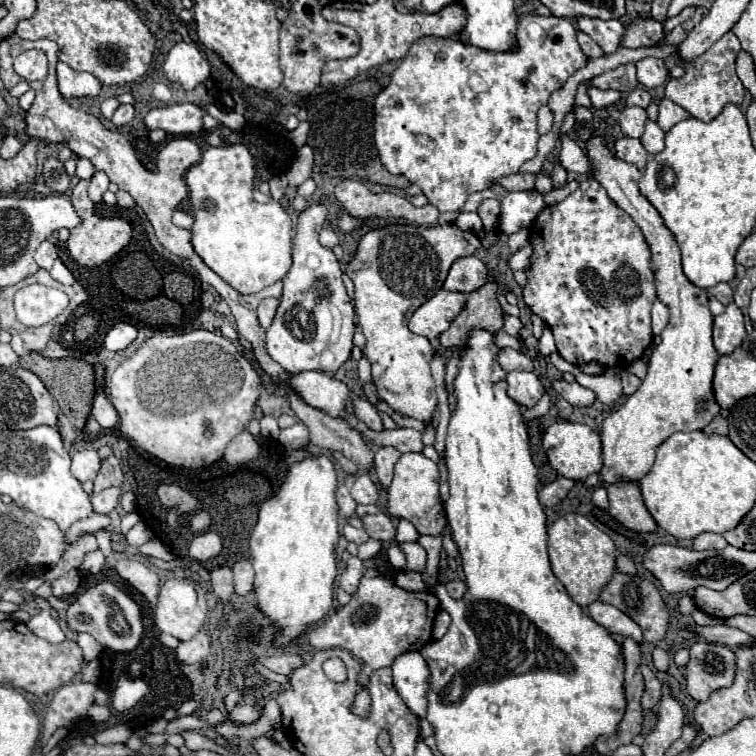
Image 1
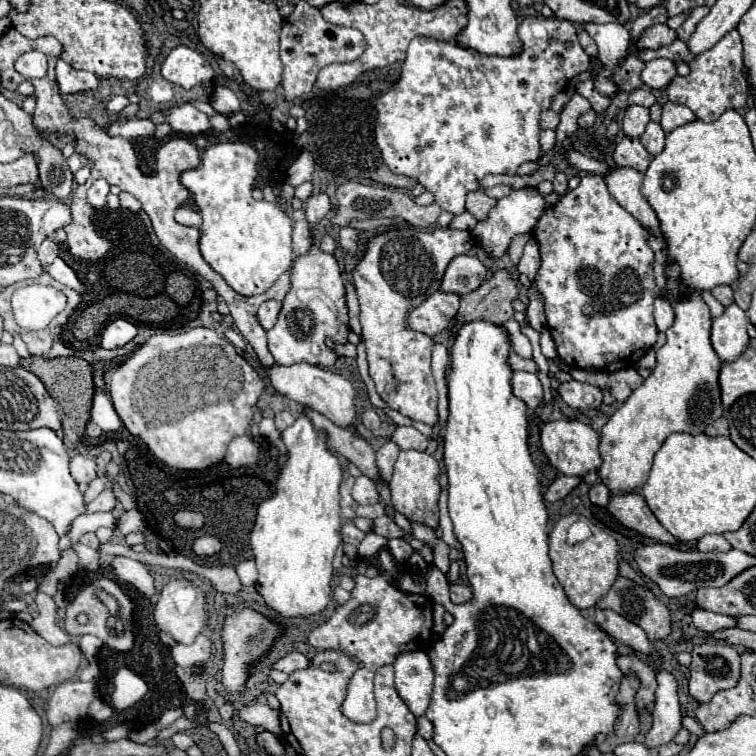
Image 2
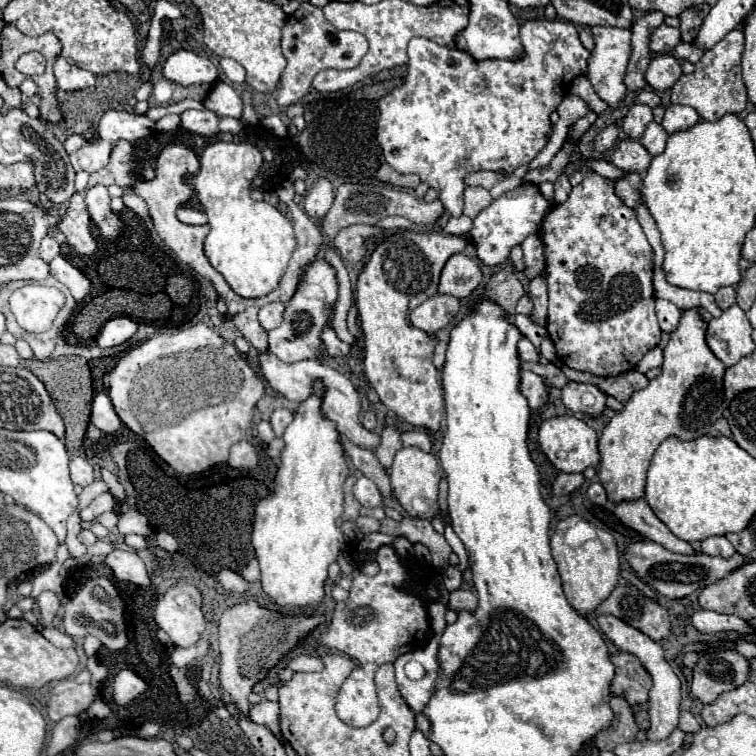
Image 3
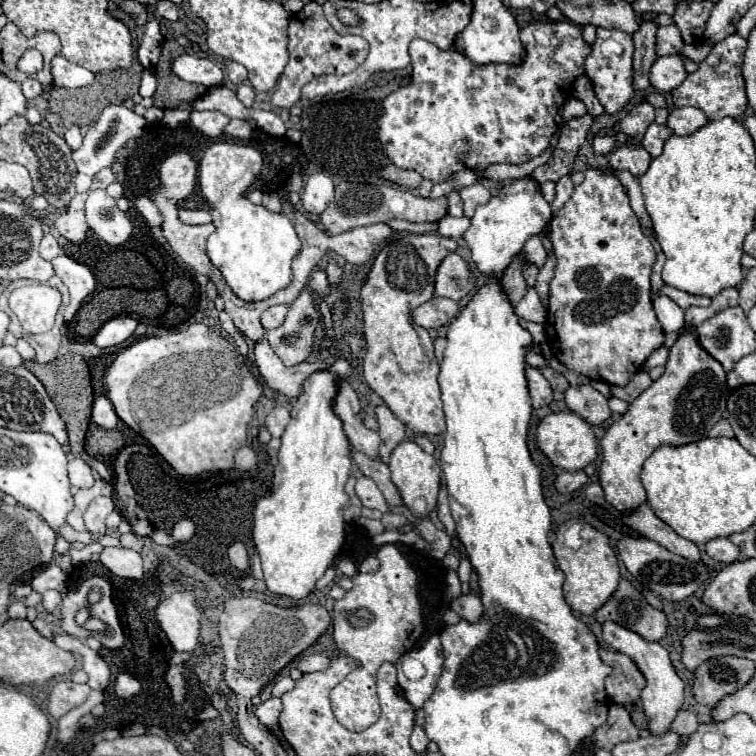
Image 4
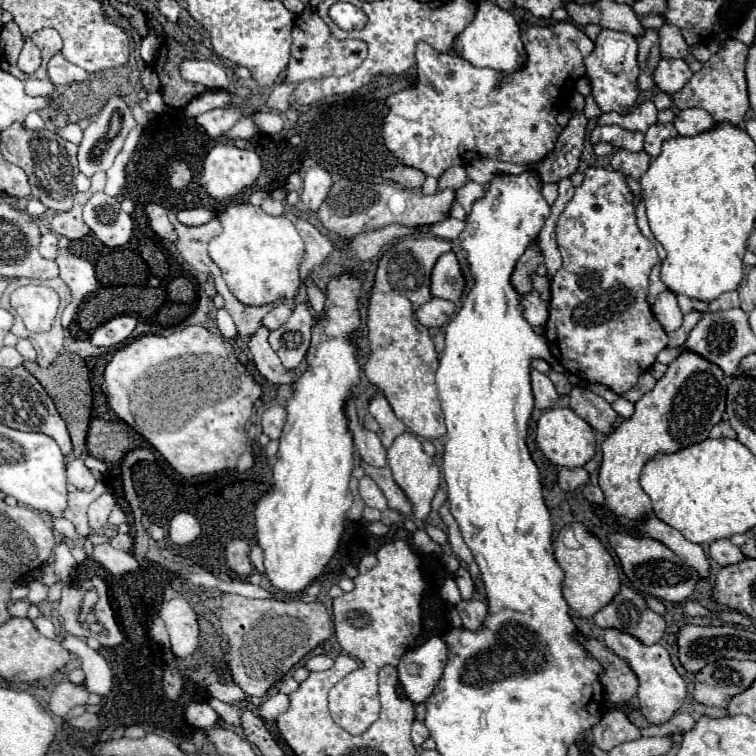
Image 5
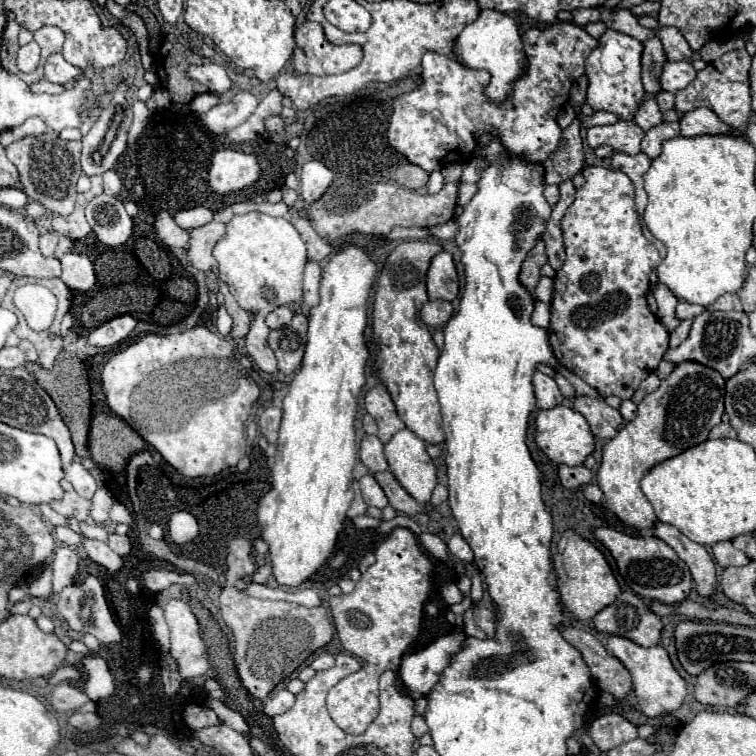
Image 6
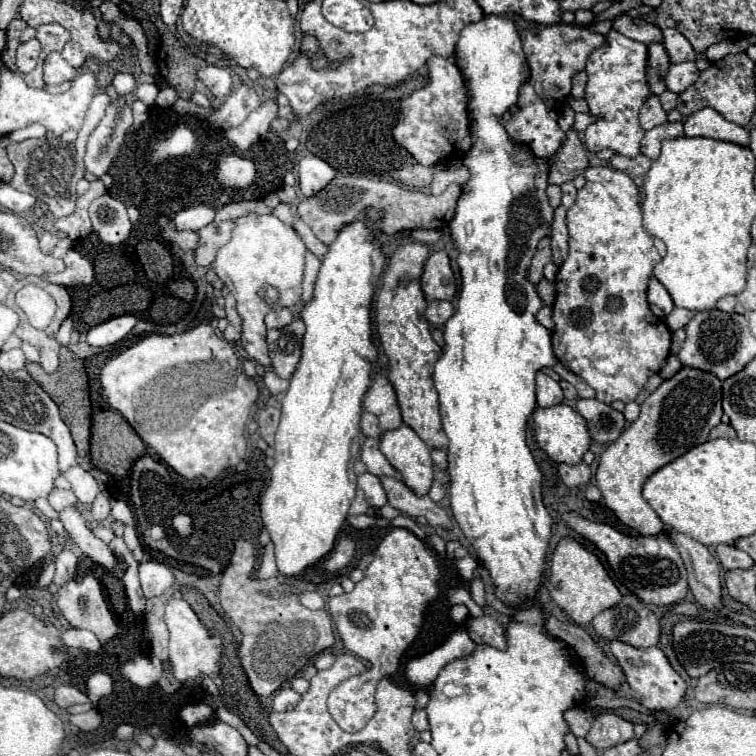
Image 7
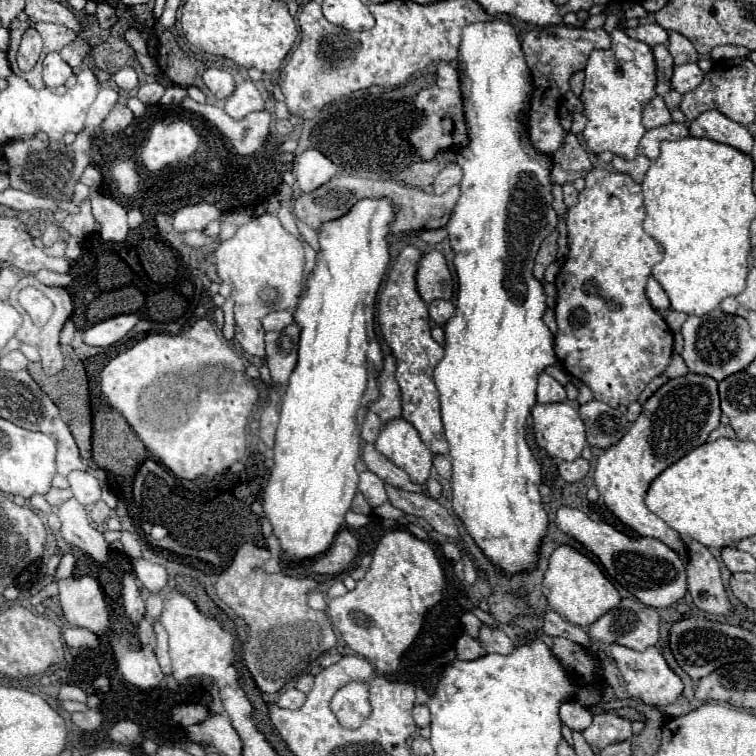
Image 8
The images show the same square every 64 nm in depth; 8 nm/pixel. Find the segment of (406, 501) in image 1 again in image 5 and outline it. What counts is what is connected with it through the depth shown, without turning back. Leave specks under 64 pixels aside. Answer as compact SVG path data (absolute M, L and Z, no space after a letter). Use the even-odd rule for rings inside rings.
M404 432L402 436L398 436L394 440L394 444L386 452L388 452L388 466L390 466L392 474L394 474L394 482L402 488L406 498L412 502L414 518L424 522L428 518L428 514L430 514L432 498L438 492L438 488L440 488L440 468L436 466L434 458L428 456L422 450L420 440L414 434L410 434L410 432Z

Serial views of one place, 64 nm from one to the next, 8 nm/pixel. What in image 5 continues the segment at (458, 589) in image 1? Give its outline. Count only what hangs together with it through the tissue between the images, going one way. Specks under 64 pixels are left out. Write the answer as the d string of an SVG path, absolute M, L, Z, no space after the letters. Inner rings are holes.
M476 598L458 602L456 610L462 618L462 626L470 628L470 630L478 630L484 622L484 616L486 616L486 604L482 600L476 600Z

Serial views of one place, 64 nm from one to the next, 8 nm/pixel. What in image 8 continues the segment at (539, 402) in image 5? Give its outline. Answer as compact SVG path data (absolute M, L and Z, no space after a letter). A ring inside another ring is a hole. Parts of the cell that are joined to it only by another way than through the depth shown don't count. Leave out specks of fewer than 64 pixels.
M546 372L538 376L538 402L540 404L552 404L552 402L566 402L564 388Z

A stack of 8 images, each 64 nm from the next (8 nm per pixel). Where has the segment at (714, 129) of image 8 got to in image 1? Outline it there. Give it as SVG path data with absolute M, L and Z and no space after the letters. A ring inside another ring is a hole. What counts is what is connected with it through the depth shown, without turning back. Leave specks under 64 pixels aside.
M662 98L662 100L658 102L658 126L660 126L664 132L668 132L674 124L678 124L680 120L686 120L686 118L690 118L690 114L688 114L682 106L674 104L672 100Z

